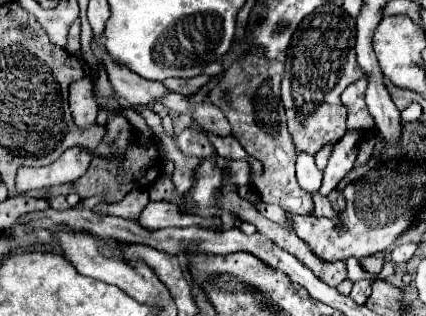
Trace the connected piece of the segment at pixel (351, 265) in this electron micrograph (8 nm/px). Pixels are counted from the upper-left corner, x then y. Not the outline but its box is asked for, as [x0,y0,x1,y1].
[345,258,377,283]

